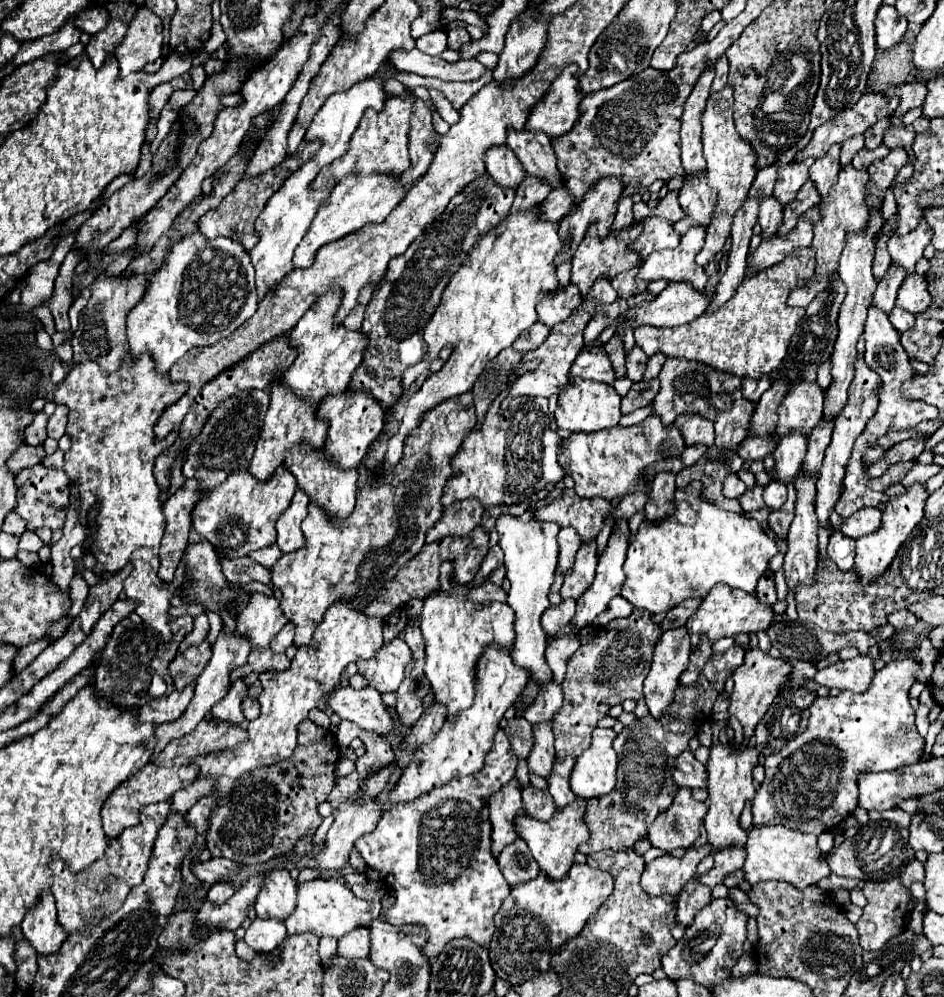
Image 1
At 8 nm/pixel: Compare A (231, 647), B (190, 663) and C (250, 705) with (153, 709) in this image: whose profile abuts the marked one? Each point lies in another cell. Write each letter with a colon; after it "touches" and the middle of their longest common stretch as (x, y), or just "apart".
A: touches (181, 714)
B: touches (184, 687)
C: apart

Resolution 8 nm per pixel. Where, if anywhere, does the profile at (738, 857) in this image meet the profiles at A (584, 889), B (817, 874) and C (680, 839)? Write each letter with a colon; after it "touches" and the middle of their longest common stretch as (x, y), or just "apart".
A: apart
B: touches (744, 859)
C: apart

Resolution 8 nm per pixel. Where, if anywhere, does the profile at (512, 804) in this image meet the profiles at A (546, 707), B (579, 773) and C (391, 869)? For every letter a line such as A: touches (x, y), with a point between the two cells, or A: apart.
A: apart
B: apart
C: touches (489, 815)

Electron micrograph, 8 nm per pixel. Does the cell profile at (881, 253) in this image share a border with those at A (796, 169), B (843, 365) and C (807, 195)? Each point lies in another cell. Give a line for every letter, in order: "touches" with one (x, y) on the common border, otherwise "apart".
A: apart
B: touches (873, 254)
C: apart

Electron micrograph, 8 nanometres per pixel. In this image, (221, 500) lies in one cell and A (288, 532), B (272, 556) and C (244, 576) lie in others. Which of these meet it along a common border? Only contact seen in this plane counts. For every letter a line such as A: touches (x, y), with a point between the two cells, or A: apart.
A: touches (281, 515)
B: touches (260, 548)
C: touches (233, 558)

